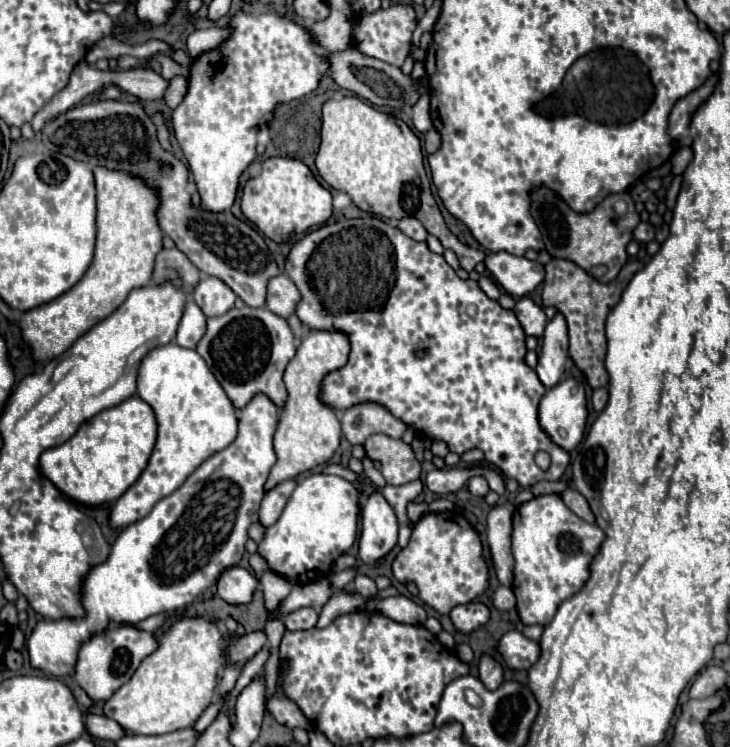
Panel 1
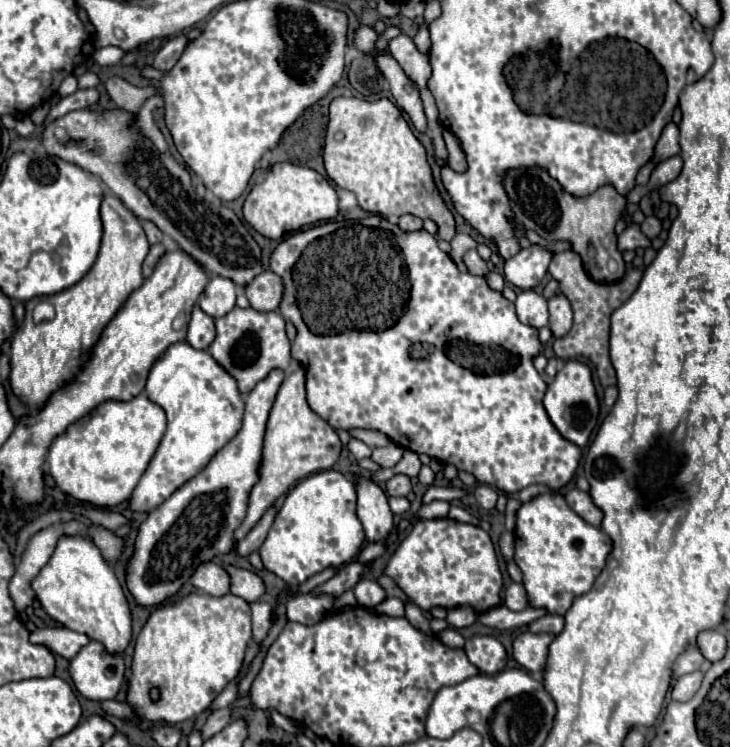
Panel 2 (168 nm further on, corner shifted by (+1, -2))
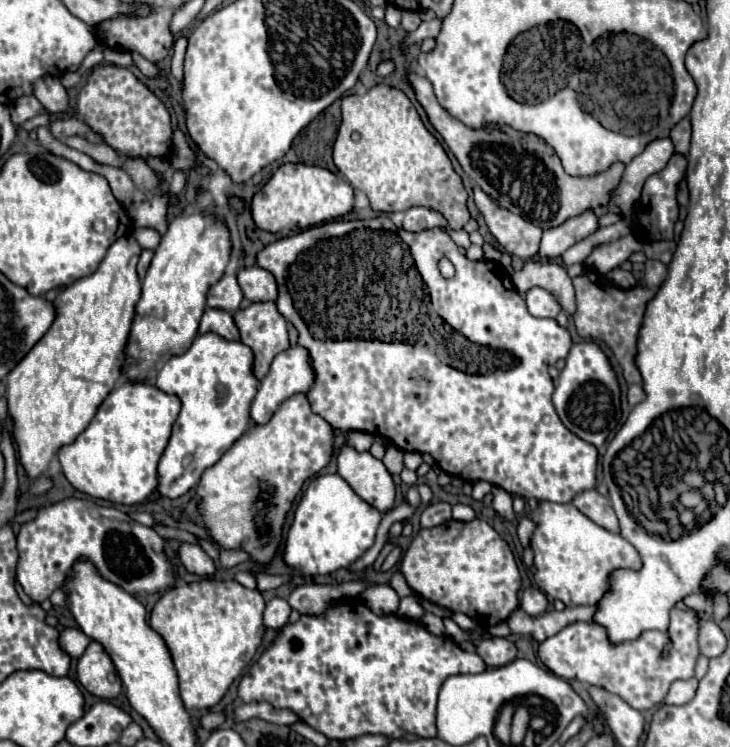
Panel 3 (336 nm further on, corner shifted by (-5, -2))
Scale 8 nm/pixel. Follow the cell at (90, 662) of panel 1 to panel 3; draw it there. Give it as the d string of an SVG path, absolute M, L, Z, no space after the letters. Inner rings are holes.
M91 641L79 657L77 675L81 685L99 699L115 699L121 693L121 677L109 655L103 651L103 645L97 641Z

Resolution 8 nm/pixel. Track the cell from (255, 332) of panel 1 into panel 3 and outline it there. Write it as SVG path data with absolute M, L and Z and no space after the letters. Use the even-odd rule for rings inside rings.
M253 303L247 309L239 309L233 313L233 321L241 333L241 343L247 345L253 351L253 375L257 379L263 379L275 359L275 355L289 349L289 337L287 337L287 321L283 315L279 315L275 303Z

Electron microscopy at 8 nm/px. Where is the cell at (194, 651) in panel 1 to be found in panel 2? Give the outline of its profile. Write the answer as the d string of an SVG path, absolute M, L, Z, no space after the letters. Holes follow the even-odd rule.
M189 593L173 605L167 603L153 609L135 641L127 701L141 717L155 723L165 721L175 725L197 717L237 677L249 639L249 603L233 593L223 597ZM151 687L159 687L159 701L149 699Z

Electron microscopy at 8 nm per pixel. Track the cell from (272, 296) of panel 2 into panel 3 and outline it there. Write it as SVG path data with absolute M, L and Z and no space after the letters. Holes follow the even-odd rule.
M245 267L237 275L243 295L253 303L275 301L277 299L277 283L275 277L261 267Z

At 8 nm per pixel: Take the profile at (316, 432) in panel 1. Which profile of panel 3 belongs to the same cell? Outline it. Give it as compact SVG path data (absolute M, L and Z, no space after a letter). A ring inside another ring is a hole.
M305 393L285 399L269 423L251 429L215 463L209 467L197 487L199 499L203 499L203 515L207 515L209 535L221 545L221 549L245 549L257 563L269 563L281 541L281 527L291 503L299 495L303 483L315 477L329 465L333 455L335 429L319 415L311 411Z

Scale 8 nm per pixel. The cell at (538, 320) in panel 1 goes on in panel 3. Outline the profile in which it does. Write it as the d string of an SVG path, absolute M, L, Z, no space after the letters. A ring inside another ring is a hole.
M533 287L527 291L527 309L533 317L549 317L549 319L555 319L561 311L559 303L555 301L555 297L551 293L547 293L545 289L541 287Z

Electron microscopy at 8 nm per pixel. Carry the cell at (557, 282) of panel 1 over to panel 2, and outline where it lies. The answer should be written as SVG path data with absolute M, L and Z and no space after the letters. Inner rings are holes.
M565 251L565 253L557 253L549 265L549 273L561 283L559 291L571 301L573 313L575 313L575 321L571 331L561 337L555 339L553 343L553 351L557 357L563 359L573 359L577 355L587 357L599 375L599 381L603 387L615 385L617 383L617 375L613 371L611 359L609 359L609 329L611 329L611 313L621 307L631 295L633 291L639 287L643 271L641 269L629 269L627 275L617 281L617 283L595 283L591 281L591 277L585 273L583 263L581 263L581 255L577 255L575 251Z

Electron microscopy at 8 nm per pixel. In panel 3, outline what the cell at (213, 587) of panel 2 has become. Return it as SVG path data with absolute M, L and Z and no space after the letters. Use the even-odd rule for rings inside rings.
M183 543L179 549L179 557L185 565L185 569L193 575L201 575L201 577L213 577L217 573L217 565L215 561L199 547L199 545L189 545Z

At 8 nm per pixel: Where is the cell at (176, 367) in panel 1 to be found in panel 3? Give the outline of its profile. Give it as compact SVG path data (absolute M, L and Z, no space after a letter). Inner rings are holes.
M197 335L191 347L183 355L171 357L157 375L157 387L165 393L173 393L181 399L181 413L177 417L177 425L173 427L169 445L163 451L163 457L157 467L157 491L161 497L177 499L191 491L205 469L213 467L221 455L247 431L249 427L249 407L257 393L257 379L251 373L253 355L251 349L239 341L225 341L219 335Z

